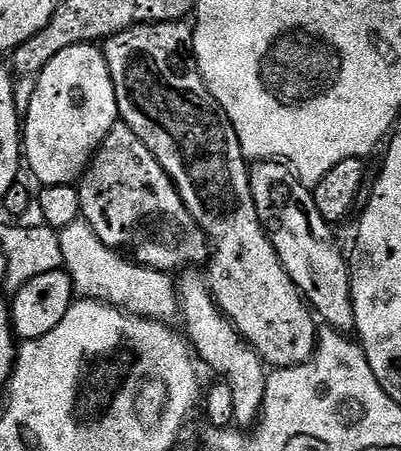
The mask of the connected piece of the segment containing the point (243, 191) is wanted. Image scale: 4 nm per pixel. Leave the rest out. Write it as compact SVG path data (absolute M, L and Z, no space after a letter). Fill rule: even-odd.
M185 19L180 21L152 21L149 25L132 25L127 31L108 38L104 42L103 52L107 59L107 67L111 71L111 79L115 83L115 99L117 100L120 120L124 121L127 127L131 127L131 131L135 131L135 135L139 135L143 147L147 147L147 151L151 151L151 155L155 155L159 167L163 167L163 171L167 171L167 175L175 183L187 211L197 220L197 226L205 232L206 237L211 242L211 256L207 262L207 270L209 269L207 282L218 308L229 318L234 328L252 346L254 352L261 357L266 366L273 369L286 369L287 367L302 365L317 347L319 325L311 312L310 306L303 300L301 292L297 290L295 283L287 275L283 263L279 263L279 255L271 243L269 234L261 226L261 216L259 211L255 211L255 199L251 195L250 162L247 160L245 152L241 150L239 139L235 135L235 127L227 119L227 115L221 109L221 104L211 95L211 91L199 71L197 59L193 56L193 25Z

